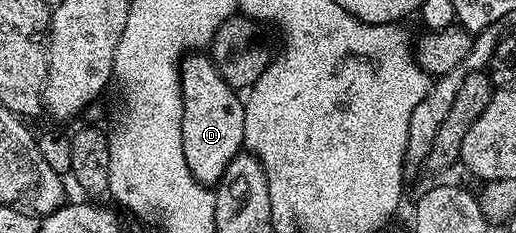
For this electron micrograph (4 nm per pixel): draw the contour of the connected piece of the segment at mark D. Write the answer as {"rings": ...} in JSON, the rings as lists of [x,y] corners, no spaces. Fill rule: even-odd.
{"rings":[[[194,51],[183,57],[182,84],[182,146],[184,163],[198,182],[207,187],[217,186],[228,163],[244,149],[243,98],[220,75],[213,60],[205,52]]]}

